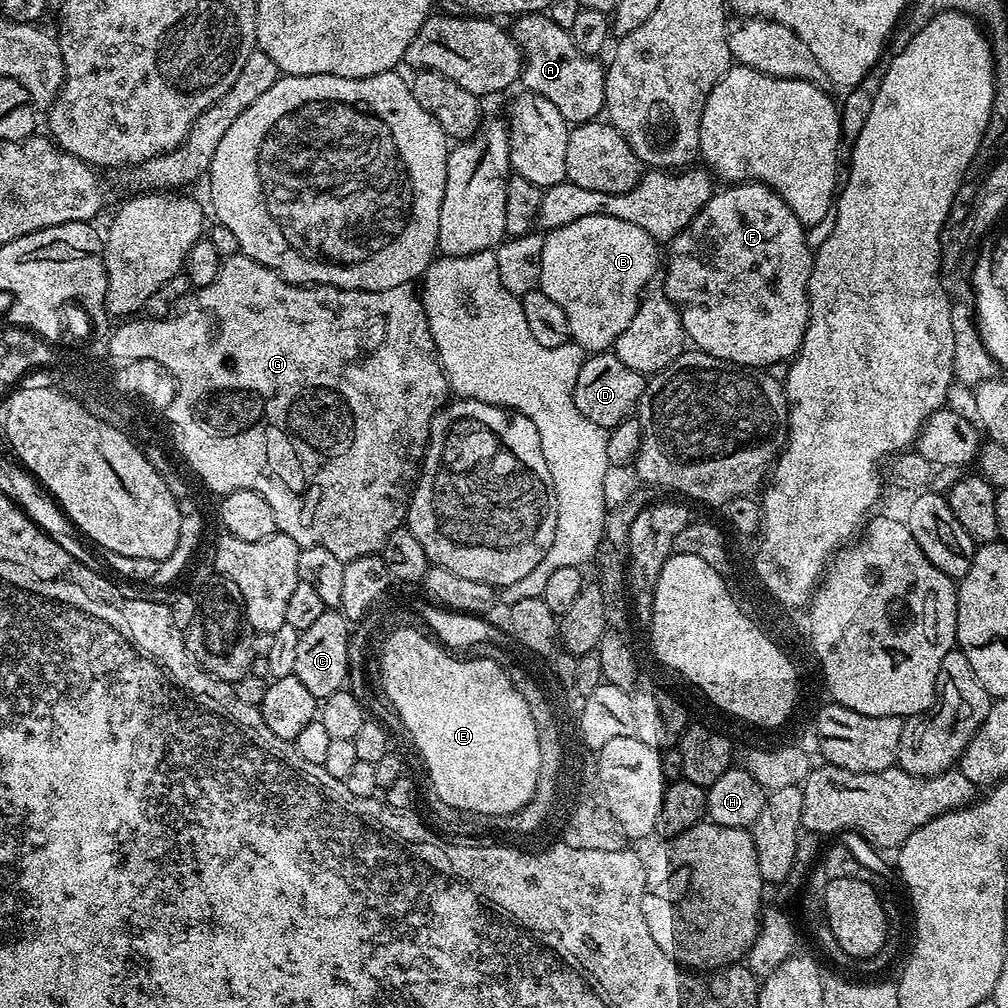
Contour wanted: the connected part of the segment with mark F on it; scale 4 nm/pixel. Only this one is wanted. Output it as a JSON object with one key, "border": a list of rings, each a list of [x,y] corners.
{"border":[[[741,182],[731,186],[724,186],[721,190],[713,191],[712,196],[702,206],[702,210],[692,219],[690,226],[686,226],[667,245],[668,248],[668,269],[664,272],[664,285],[662,291],[670,298],[670,302],[678,310],[682,318],[684,335],[689,341],[692,340],[699,351],[705,352],[709,358],[722,360],[726,364],[734,364],[742,368],[753,370],[766,370],[774,362],[791,361],[800,350],[800,343],[804,340],[804,335],[808,329],[808,293],[806,291],[806,280],[814,259],[813,249],[808,247],[804,237],[805,225],[798,222],[798,218],[786,206],[786,202],[773,188],[766,187],[765,184],[755,182]]]}

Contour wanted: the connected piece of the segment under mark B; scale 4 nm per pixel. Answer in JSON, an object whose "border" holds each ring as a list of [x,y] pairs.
{"border":[[[587,216],[570,222],[568,226],[553,228],[544,236],[542,246],[542,270],[539,291],[546,293],[562,310],[566,310],[566,322],[570,322],[570,337],[585,353],[595,354],[611,349],[618,334],[630,326],[630,318],[638,310],[640,301],[649,287],[648,279],[656,272],[657,241],[631,222],[609,216]]]}

